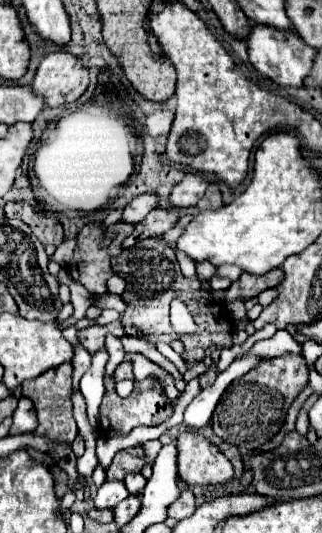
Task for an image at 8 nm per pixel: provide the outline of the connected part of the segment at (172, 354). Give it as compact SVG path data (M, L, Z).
M159 342L157 343L156 348L164 357L170 360L177 367L180 373L184 374L187 371L183 359L170 347L170 345L164 342Z

